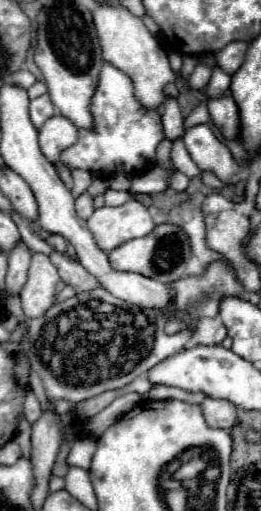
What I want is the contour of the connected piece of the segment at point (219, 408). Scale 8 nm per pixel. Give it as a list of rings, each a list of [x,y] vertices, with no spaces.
[[[205,398],[201,404],[201,410],[205,414],[205,420],[213,428],[233,428],[237,424],[237,408],[235,404],[229,404],[229,400],[213,400]]]

